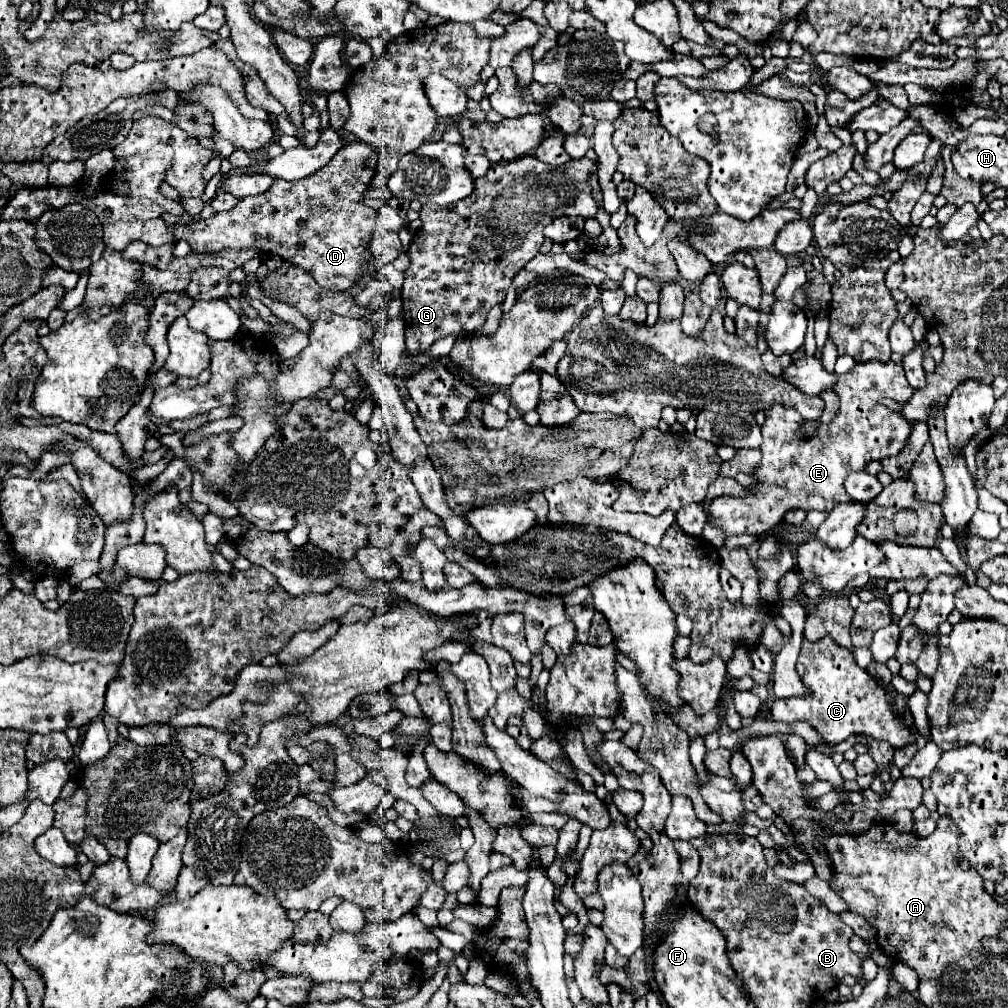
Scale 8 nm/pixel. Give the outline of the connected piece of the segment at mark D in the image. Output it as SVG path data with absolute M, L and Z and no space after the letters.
M355 142L335 154L331 164L315 176L299 182L275 180L269 192L247 196L233 210L215 212L207 220L195 218L191 224L171 230L177 240L187 240L193 252L215 254L223 248L257 248L261 254L279 254L307 270L319 286L343 292L369 266L363 246L375 232L377 212L363 204L363 194L375 176L375 168L375 150L369 144Z

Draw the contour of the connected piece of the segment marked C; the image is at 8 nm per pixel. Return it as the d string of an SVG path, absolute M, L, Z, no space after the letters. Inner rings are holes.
M823 638L819 642L805 640L797 660L797 672L803 684L813 690L813 696L775 700L771 708L775 720L805 720L831 746L847 740L851 734L873 736L875 740L889 742L893 748L903 748L915 742L915 736L903 720L903 712L893 710L891 698L885 696L885 686L881 686L873 676L855 664L851 650L837 646L829 638Z

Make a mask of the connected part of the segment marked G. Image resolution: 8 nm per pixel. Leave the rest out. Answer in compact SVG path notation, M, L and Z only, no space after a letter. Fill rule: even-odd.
M525 156L523 160L515 160L511 164L491 164L491 168L487 170L485 176L475 178L475 192L471 196L467 196L467 200L459 200L459 204L451 204L447 208L435 208L435 204L425 204L419 210L419 216L423 220L423 228L417 230L413 234L411 246L409 246L409 260L411 266L405 272L405 284L401 288L401 300L403 300L403 320L405 320L405 344L409 352L423 352L427 350L435 340L445 338L445 336L463 336L465 332L473 332L475 328L481 328L485 324L487 312L495 306L501 304L505 300L505 292L511 286L515 274L527 264L527 260L531 260L531 256L539 254L539 248L543 244L543 222L549 222L557 216L565 216L565 214L575 214L575 216L583 216L583 218L593 218L597 212L597 204L591 198L591 188L587 186L587 174L597 172L597 164L591 164L587 158L579 158L579 160L569 160L563 166L549 166L539 162L535 156Z

